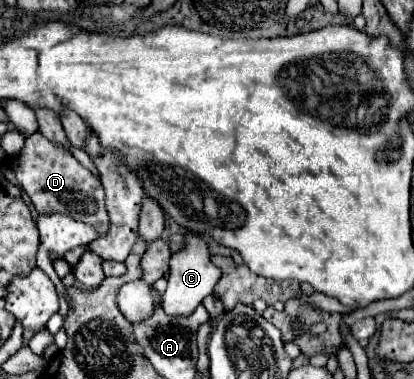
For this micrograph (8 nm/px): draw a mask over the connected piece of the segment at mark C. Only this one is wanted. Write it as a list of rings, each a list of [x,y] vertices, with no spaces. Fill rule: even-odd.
[[[186,236],[186,248],[172,254],[170,260],[170,274],[168,274],[168,288],[162,296],[162,308],[170,318],[180,318],[180,316],[190,316],[192,310],[198,308],[198,304],[202,304],[202,300],[206,296],[210,296],[214,292],[216,282],[220,280],[220,268],[216,268],[210,262],[210,254],[208,254],[208,246],[200,236]]]

